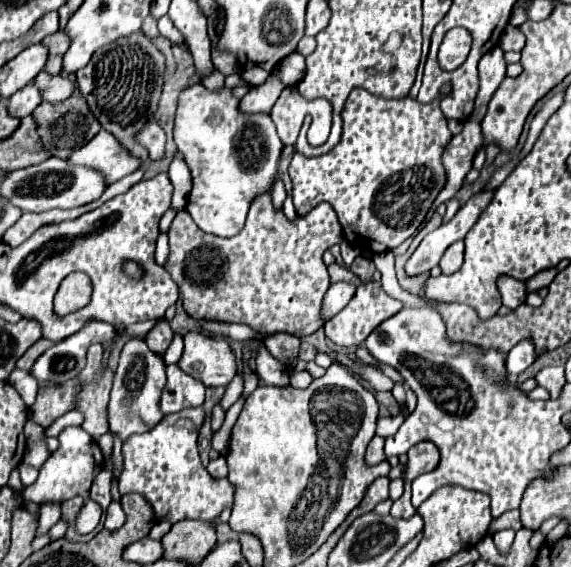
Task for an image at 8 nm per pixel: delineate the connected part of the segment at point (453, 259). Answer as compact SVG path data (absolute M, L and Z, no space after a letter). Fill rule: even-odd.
M458 240L444 252L444 256L440 260L442 274L454 274L456 270L460 270L462 260L464 260L464 242Z

